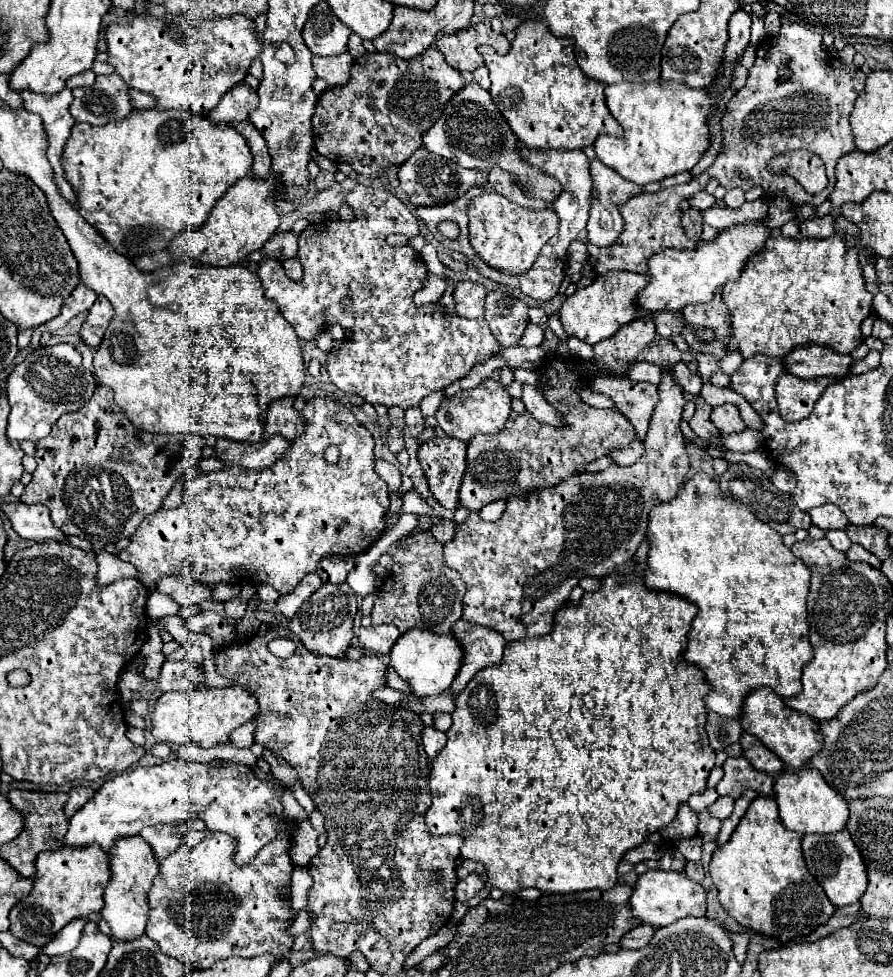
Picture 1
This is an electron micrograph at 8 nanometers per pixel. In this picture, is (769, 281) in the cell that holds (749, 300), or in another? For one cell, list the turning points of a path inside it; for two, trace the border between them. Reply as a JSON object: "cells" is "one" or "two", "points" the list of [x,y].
{"cells":"one","points":[[753,286]]}

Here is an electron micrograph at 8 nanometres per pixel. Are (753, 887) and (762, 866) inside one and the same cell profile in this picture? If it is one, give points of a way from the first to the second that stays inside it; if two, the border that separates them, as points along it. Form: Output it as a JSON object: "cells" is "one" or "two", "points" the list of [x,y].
{"cells":"one","points":[[757,876]]}

